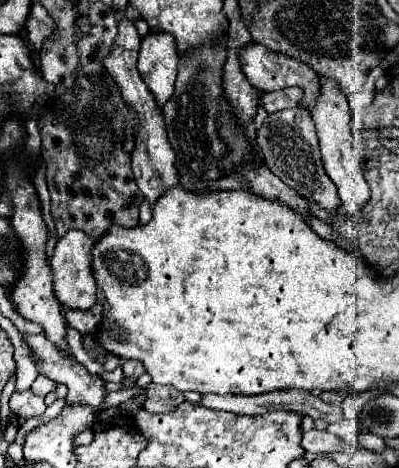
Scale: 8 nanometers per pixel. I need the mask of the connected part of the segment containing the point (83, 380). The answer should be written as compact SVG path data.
M25 334L25 342L31 348L33 356L37 356L39 360L39 372L49 376L55 382L61 382L69 388L67 392L67 404L89 404L93 408L101 408L103 410L103 398L107 396L107 390L103 386L101 378L91 376L83 364L79 364L69 352L61 352L51 340L47 340L45 334L35 334L35 336L27 336Z

